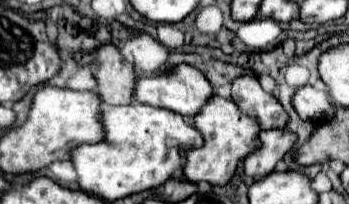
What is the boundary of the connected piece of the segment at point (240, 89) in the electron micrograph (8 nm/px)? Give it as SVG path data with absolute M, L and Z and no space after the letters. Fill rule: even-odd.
M242 75L232 83L232 101L250 117L256 117L262 129L284 127L288 113L280 101L260 87L256 75Z

